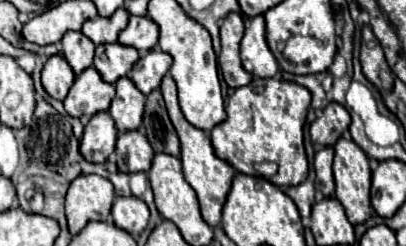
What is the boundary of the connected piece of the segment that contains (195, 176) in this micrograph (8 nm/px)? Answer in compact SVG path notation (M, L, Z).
M170 74L164 76L162 80L162 86L160 86L160 92L164 96L164 102L166 102L166 110L168 110L168 116L176 128L176 134L180 138L180 162L182 162L182 172L184 172L184 178L186 182L194 188L196 196L198 196L198 202L200 202L200 212L202 212L202 218L208 226L218 226L220 224L220 216L222 216L222 206L226 202L226 196L230 192L230 186L232 186L232 178L234 178L234 168L220 160L216 154L214 154L214 148L210 144L210 138L204 130L200 128L194 128L182 114L182 110L178 108L178 96L176 96L176 84L172 80Z

